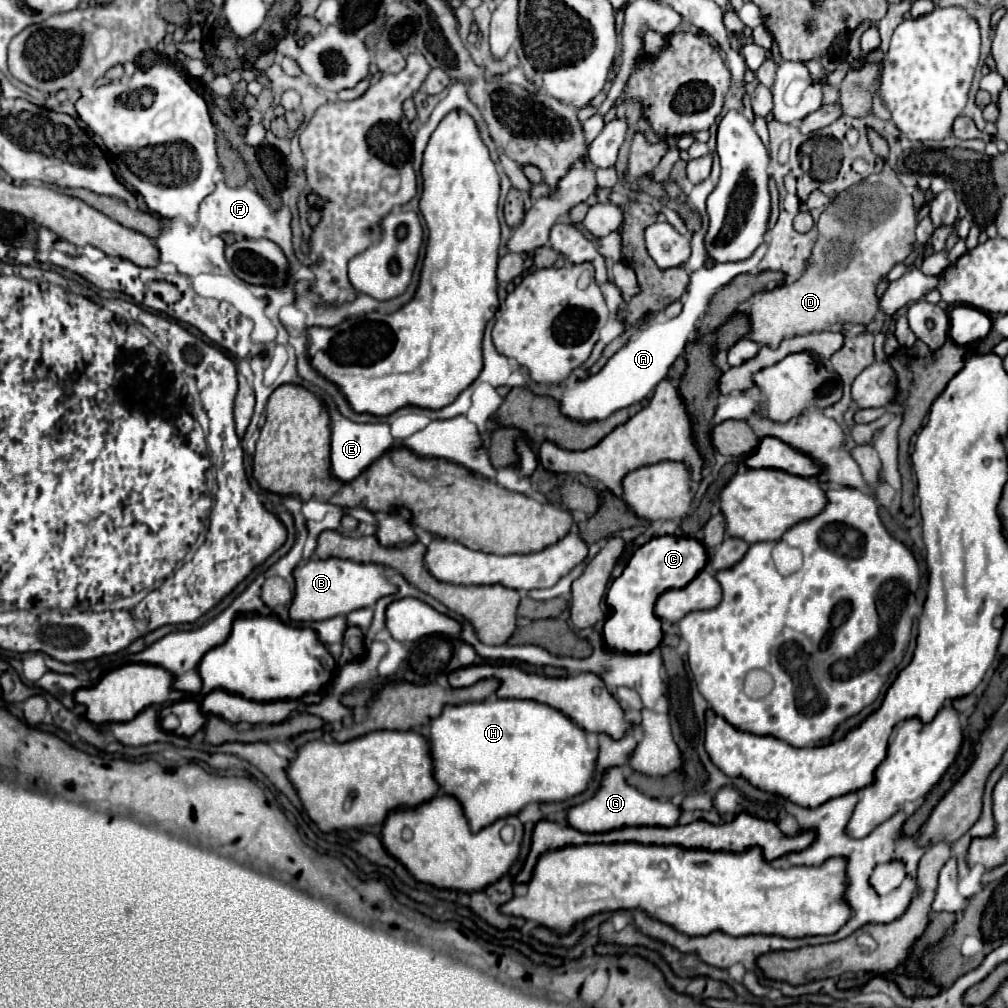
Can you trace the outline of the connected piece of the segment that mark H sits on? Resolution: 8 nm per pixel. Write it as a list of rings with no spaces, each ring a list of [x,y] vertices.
[[[495,698],[457,706],[447,704],[441,716],[429,720],[429,728],[435,782],[445,794],[459,800],[473,832],[479,832],[479,828],[485,828],[499,818],[517,814],[529,802],[567,800],[583,792],[593,778],[597,750],[589,746],[587,734],[563,712],[533,700]]]

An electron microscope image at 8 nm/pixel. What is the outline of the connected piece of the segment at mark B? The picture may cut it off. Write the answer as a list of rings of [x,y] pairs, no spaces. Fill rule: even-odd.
[[[327,558],[327,560],[307,560],[293,570],[295,578],[295,596],[289,606],[291,620],[327,620],[339,614],[349,614],[359,608],[373,606],[381,596],[395,594],[397,588],[381,576],[383,566],[379,564],[361,564],[353,560]]]

